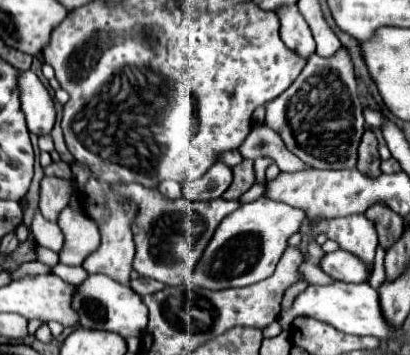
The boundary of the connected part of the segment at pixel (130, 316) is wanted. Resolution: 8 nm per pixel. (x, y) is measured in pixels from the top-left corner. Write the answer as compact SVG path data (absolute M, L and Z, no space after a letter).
M89 274L77 288L71 300L73 310L79 314L79 326L117 332L119 336L141 336L147 326L147 308L129 286L115 282L105 274Z

